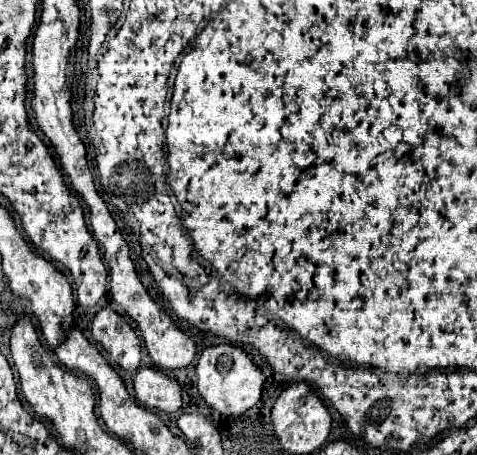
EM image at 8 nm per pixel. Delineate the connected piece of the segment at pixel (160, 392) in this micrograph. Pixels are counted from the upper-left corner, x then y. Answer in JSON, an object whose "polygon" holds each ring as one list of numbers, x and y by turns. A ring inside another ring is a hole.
{"polygon":[[154,368,138,370,138,374,134,376,134,394,136,400,152,412,174,414,182,404,178,382]]}

